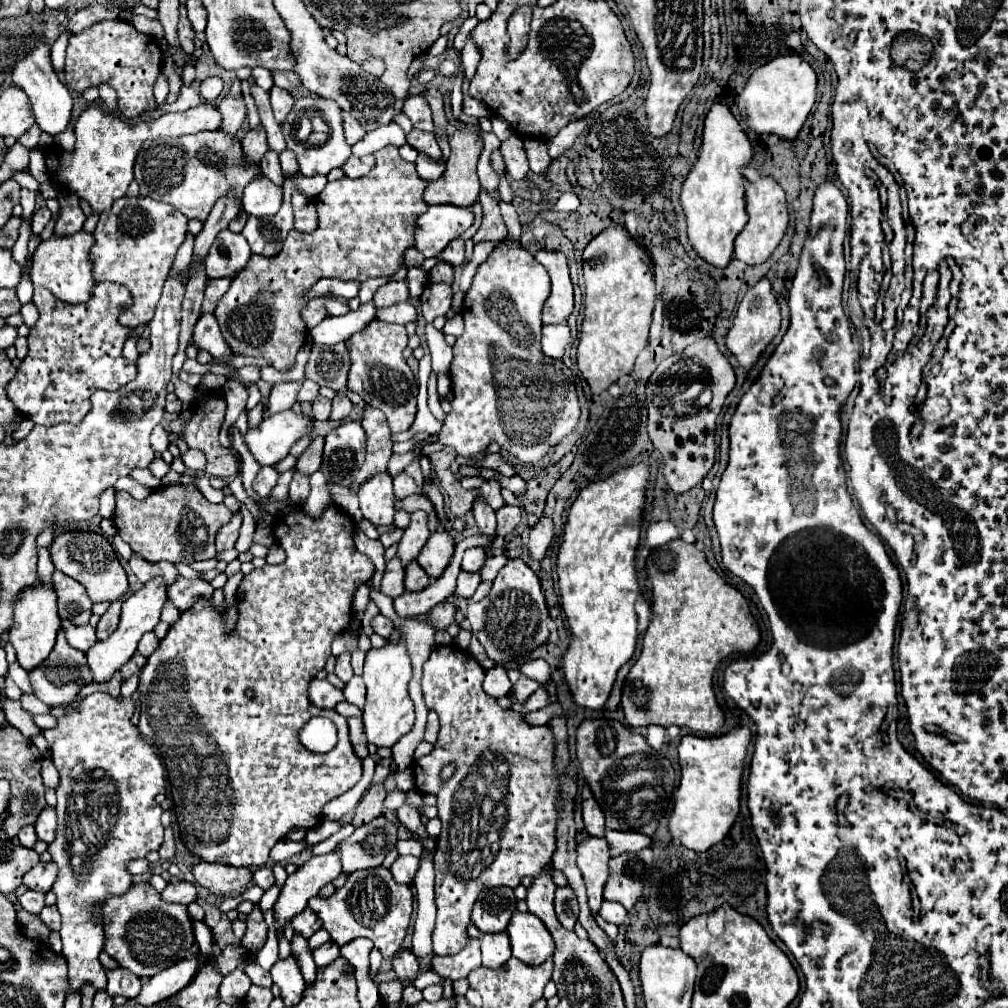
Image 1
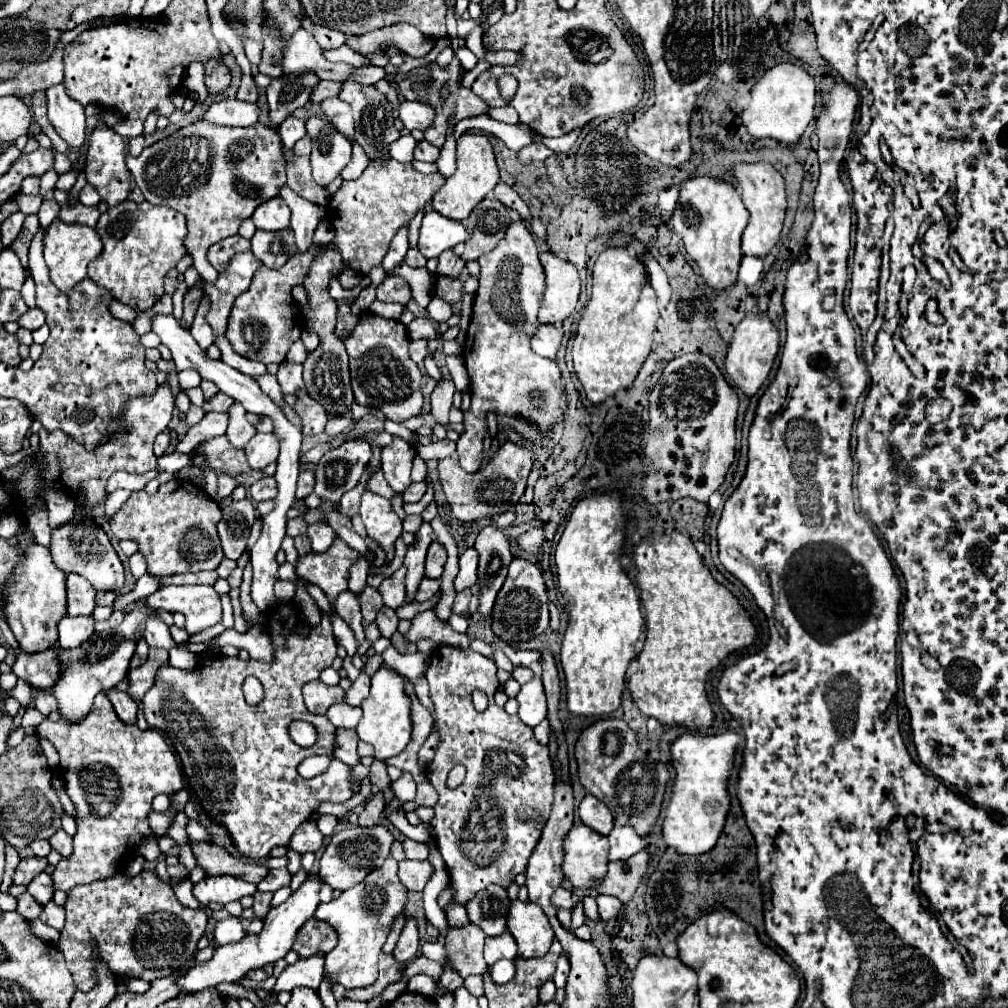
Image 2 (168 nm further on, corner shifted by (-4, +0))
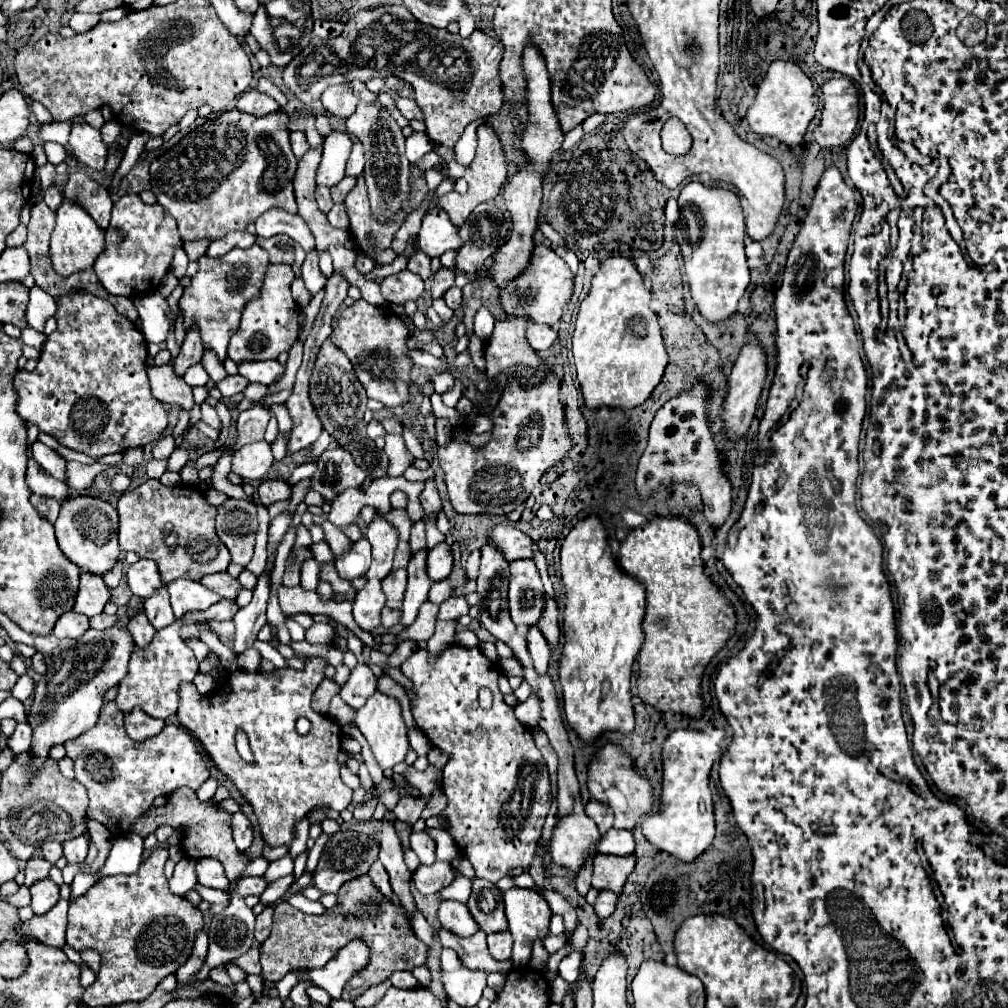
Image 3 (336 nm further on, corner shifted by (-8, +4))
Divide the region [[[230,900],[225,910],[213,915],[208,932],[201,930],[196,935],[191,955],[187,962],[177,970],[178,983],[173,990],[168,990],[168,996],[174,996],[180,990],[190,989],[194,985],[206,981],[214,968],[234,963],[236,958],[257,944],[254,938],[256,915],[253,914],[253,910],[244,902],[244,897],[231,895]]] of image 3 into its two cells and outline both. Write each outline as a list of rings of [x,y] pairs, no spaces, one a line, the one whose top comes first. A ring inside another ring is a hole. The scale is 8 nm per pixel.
[[[231,895],[230,900],[225,910],[213,915],[211,919],[211,925],[208,930],[209,943],[207,957],[202,968],[197,971],[196,975],[190,977],[186,983],[177,983],[173,990],[168,990],[168,996],[174,996],[180,990],[190,989],[194,987],[194,985],[206,981],[209,979],[210,972],[212,972],[214,968],[234,963],[236,958],[239,958],[239,956],[245,954],[251,946],[257,944],[254,938],[256,915],[253,914],[253,910],[244,902],[244,897]]]
[[[204,930],[198,932],[189,959],[187,959],[187,962],[185,962],[176,972],[178,983],[186,983],[190,977],[196,975],[197,971],[202,968],[207,957],[208,943],[208,932],[205,932]]]

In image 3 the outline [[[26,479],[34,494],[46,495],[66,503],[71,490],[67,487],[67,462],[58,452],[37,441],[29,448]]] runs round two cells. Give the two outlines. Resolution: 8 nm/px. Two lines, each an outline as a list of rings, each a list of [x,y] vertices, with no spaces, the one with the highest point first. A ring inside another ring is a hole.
[[[37,441],[30,446],[29,454],[40,464],[40,467],[44,468],[44,471],[47,471],[48,475],[60,482],[67,482],[67,470],[65,470],[67,462],[58,452]]]
[[[31,455],[28,457],[26,479],[34,494],[52,497],[52,499],[59,500],[60,503],[66,503],[66,498],[71,492],[66,483],[48,475],[47,471],[44,471],[44,468],[40,467],[40,464]]]

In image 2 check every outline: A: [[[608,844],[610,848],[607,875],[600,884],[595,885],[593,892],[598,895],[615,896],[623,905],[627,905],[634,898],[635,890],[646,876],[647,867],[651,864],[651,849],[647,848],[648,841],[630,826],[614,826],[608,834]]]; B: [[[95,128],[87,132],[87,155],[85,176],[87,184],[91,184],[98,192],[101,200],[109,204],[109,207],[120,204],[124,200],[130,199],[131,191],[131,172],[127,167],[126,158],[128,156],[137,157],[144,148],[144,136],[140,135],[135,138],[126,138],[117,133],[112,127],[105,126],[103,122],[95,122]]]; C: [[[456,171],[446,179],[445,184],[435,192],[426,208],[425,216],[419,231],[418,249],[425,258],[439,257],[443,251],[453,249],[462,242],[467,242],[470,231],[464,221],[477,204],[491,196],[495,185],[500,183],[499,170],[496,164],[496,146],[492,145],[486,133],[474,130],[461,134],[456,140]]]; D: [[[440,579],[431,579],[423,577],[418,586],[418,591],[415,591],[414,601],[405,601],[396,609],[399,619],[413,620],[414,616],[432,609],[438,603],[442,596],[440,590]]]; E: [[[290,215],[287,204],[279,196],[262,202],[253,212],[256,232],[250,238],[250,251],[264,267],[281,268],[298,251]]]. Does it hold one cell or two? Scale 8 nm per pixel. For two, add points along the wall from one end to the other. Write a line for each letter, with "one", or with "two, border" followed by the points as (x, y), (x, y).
A: two, border (646, 848), (640, 849), (625, 859), (609, 861)
B: one
C: two, border (429, 208), (431, 207), (452, 219), (463, 221)
D: two, border (439, 589), (431, 598), (424, 601), (414, 601)
E: two, border (289, 225), (280, 230), (256, 229)

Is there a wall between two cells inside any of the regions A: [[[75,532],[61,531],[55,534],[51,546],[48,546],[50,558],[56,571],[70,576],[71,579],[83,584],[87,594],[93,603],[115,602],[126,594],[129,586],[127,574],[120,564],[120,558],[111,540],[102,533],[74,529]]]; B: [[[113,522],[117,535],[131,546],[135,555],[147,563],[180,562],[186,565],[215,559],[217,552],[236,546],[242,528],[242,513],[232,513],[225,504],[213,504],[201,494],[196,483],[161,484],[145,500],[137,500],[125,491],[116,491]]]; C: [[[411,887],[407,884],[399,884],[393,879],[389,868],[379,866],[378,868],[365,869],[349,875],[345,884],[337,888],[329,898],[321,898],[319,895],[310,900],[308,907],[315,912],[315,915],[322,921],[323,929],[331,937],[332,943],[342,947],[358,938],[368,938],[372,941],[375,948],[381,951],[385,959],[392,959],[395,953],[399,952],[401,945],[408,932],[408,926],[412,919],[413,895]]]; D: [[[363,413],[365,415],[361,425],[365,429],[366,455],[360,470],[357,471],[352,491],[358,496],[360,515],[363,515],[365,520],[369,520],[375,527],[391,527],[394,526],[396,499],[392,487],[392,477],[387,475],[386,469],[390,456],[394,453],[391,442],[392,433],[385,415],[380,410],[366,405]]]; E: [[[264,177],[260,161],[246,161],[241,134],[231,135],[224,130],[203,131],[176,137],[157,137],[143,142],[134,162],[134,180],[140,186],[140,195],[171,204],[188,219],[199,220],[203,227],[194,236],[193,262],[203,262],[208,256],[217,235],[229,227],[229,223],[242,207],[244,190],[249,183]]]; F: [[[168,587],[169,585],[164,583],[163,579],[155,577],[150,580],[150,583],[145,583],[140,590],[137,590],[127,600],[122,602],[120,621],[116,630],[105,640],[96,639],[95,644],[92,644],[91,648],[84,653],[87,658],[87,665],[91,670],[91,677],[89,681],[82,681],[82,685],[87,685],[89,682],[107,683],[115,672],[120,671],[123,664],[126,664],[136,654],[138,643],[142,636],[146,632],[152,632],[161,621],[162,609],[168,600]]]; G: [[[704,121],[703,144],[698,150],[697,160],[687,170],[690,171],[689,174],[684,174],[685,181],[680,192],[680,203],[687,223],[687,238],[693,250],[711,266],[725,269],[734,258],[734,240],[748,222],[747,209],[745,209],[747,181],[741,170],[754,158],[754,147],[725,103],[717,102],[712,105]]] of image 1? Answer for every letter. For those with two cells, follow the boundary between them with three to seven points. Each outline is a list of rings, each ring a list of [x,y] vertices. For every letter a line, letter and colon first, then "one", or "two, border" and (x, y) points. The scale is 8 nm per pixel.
A: one
B: two, border (233, 513), (215, 534), (215, 549), (217, 551)
C: one
D: two, border (385, 472), (377, 473), (368, 479), (357, 492)
E: two, border (240, 208), (229, 197), (220, 198), (210, 209), (204, 223)
F: one
G: one

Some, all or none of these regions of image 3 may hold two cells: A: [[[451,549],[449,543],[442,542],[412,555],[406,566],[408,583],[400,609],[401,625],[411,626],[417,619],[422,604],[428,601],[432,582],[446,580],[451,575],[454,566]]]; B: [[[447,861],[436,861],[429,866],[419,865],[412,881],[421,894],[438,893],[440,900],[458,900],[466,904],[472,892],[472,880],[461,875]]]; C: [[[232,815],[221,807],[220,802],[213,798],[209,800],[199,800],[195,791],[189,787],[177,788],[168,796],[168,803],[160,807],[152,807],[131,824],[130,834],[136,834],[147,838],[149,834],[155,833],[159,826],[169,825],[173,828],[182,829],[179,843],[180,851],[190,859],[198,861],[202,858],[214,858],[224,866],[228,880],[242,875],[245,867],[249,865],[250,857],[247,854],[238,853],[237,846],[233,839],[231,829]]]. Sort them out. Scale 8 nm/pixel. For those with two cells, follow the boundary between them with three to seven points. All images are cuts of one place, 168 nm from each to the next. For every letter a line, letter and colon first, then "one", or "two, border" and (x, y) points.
A: two, border (428, 549), (426, 551), (425, 570), (432, 581)
B: two, border (456, 871), (449, 885), (438, 893)
C: one

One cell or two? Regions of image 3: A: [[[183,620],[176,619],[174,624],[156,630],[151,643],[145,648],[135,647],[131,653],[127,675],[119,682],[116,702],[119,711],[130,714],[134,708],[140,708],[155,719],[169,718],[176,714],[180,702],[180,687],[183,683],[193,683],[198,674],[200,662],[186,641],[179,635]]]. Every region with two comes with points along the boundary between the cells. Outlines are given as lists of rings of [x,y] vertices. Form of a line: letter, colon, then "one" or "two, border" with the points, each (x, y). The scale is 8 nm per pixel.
A: one

